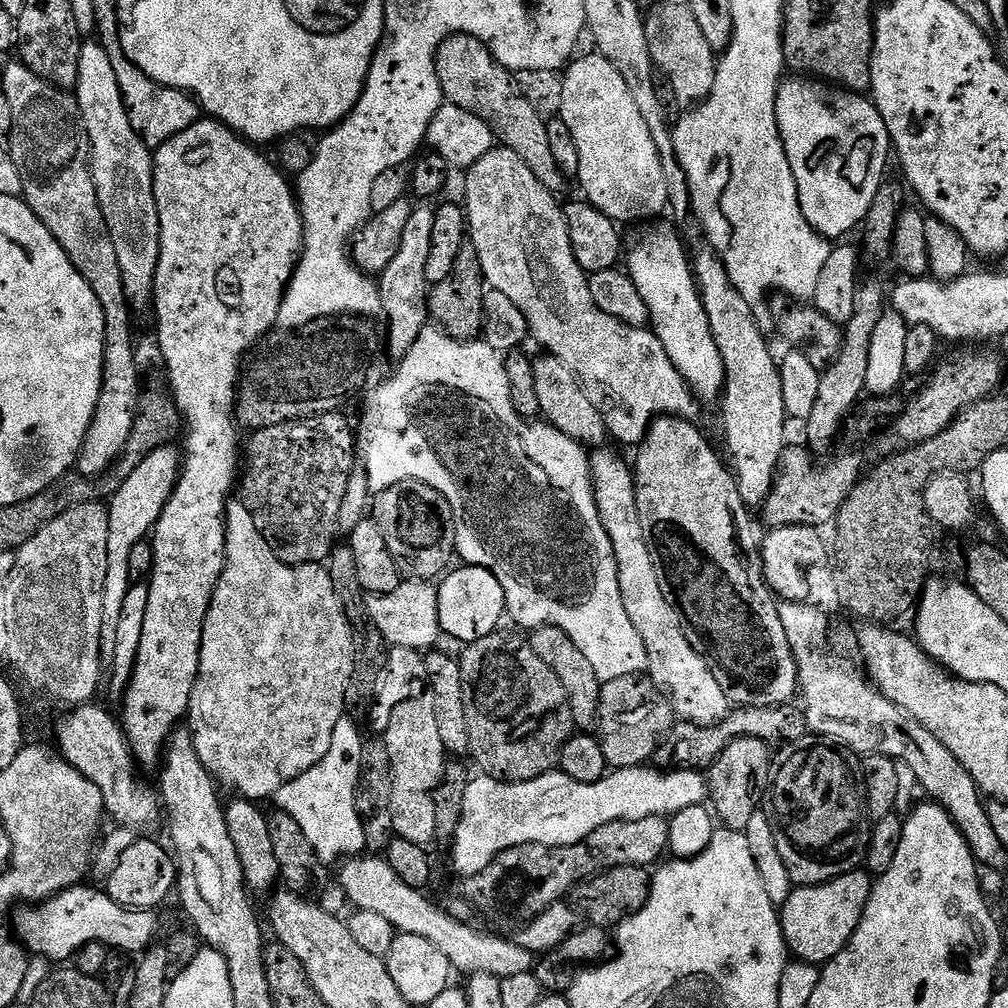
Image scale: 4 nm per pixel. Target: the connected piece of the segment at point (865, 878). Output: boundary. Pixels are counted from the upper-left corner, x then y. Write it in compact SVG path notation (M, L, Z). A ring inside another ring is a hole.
M867 871L847 872L825 884L793 887L790 898L779 909L780 925L788 951L797 961L823 966L848 945L866 902L870 902L873 877Z

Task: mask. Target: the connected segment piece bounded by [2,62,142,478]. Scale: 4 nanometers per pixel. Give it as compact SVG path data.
M15 62L4 72L4 84L2 90L6 94L6 102L10 102L10 110L12 111L12 135L10 137L10 155L14 163L20 168L22 174L22 186L24 187L24 195L22 197L25 204L30 206L30 210L42 222L42 226L46 226L46 230L50 230L50 234L54 234L54 238L58 242L58 246L62 246L62 250L66 250L66 254L70 258L70 262L78 270L78 274L82 274L82 278L86 278L86 282L90 282L90 290L94 290L94 295L98 298L98 302L102 302L102 310L106 314L106 342L104 343L104 381L102 382L102 390L96 413L92 419L90 430L86 434L86 442L82 442L82 450L76 459L75 471L81 476L95 478L104 475L113 464L119 461L120 455L124 453L124 447L130 442L132 431L136 425L136 418L140 411L140 393L142 391L142 383L140 384L140 368L136 365L136 348L132 345L132 315L133 309L128 303L128 295L124 289L122 282L122 270L118 270L118 254L114 254L114 242L110 238L110 230L106 218L102 218L102 210L98 202L98 194L94 186L94 178L92 177L92 161L90 159L90 145L88 143L88 131L84 125L84 119L80 113L80 104L76 101L75 95L67 88L59 88L50 82L46 82L46 78L38 78L38 74L34 74L34 70L30 70L22 62Z

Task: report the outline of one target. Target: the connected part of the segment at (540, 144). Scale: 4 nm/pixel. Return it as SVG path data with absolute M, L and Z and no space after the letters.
M458 34L446 38L436 52L436 69L445 101L482 118L497 141L503 147L514 150L514 154L518 154L518 158L530 166L530 174L534 174L534 178L538 178L548 192L560 194L566 178L550 150L550 138L546 134L548 120L523 94L519 79L514 78L513 73L492 57L479 36Z

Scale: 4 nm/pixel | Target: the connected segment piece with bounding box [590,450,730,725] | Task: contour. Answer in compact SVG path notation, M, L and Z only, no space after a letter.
M596 450L591 453L590 463L592 466L592 489L596 495L596 505L598 506L598 518L602 518L602 526L606 530L606 534L610 538L610 546L614 546L614 558L618 562L618 590L622 590L622 606L626 606L626 614L630 614L630 622L634 622L634 630L638 630L638 638L642 638L642 642L646 646L646 654L648 655L647 675L653 684L672 701L673 713L680 720L689 720L691 724L716 724L720 720L727 718L730 711L730 705L726 694L722 694L722 686L718 686L718 682L714 678L714 674L710 670L710 666L696 653L694 646L690 646L690 642L684 633L682 622L678 618L678 614L674 610L674 606L670 606L670 602L666 602L665 596L662 594L662 586L658 586L658 573L654 570L654 558L650 558L650 546L646 542L646 534L642 530L642 518L638 518L638 506L636 505L636 477L633 469L624 460L620 460L620 456L616 452L600 452L604 450Z

